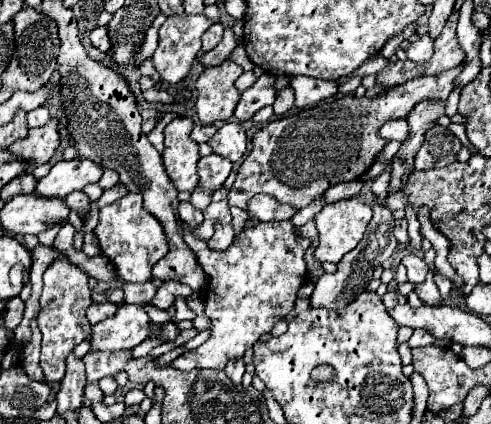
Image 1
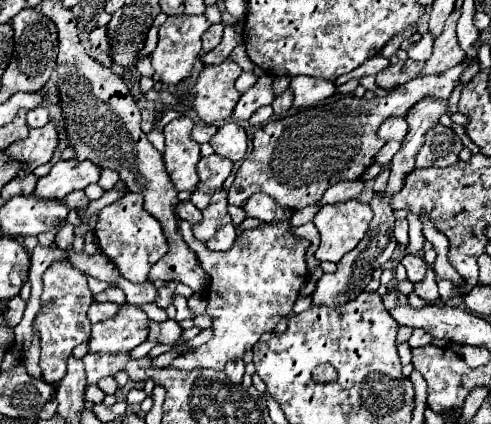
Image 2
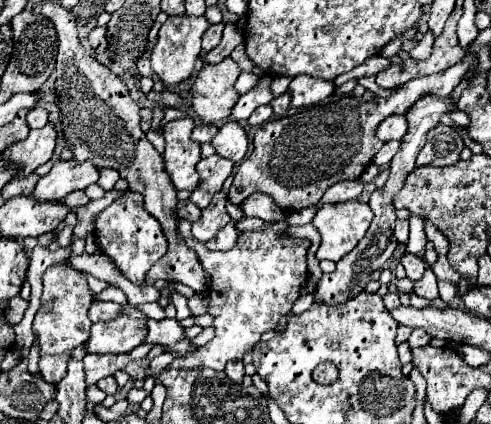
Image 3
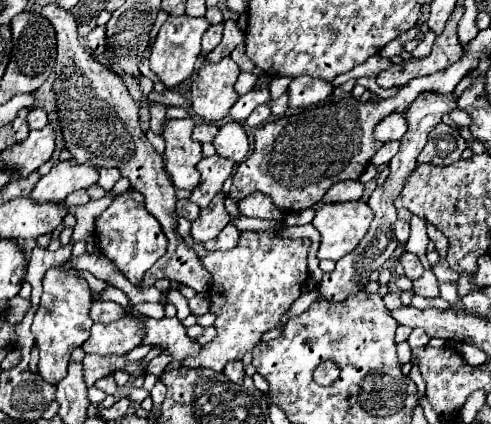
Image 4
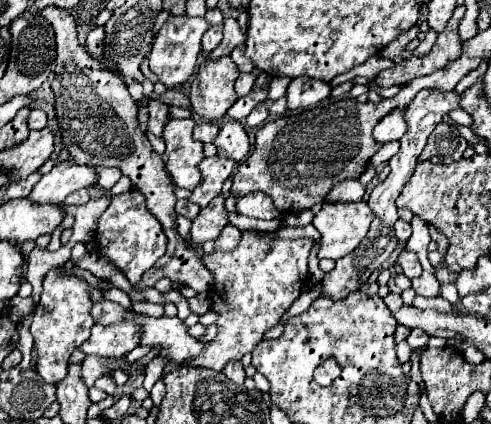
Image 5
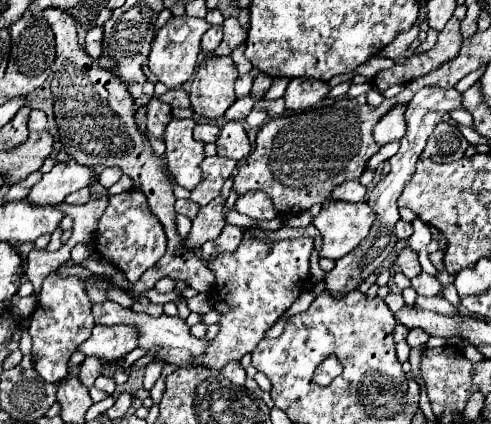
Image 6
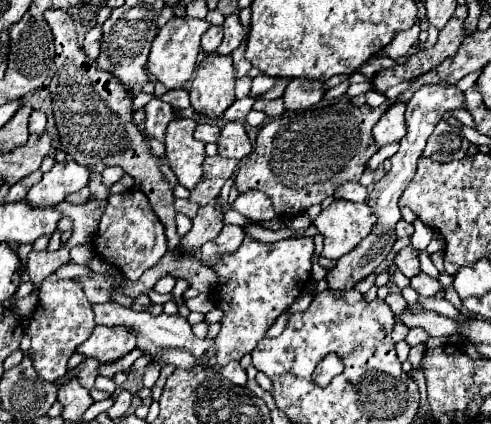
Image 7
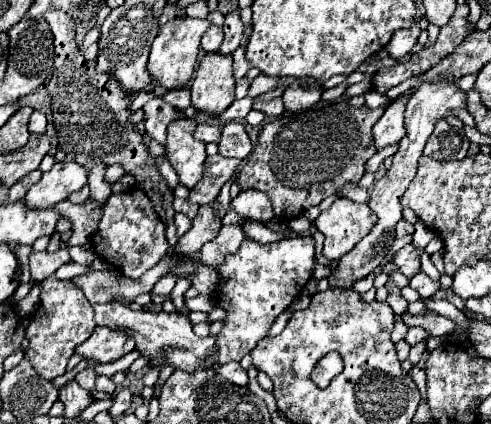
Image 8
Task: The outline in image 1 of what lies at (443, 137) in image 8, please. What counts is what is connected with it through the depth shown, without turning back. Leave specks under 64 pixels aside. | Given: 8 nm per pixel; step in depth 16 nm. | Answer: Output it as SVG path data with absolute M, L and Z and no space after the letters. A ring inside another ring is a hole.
M434 126L428 130L428 138L416 152L414 170L440 168L450 162L456 162L456 154L462 148L460 140L444 126Z

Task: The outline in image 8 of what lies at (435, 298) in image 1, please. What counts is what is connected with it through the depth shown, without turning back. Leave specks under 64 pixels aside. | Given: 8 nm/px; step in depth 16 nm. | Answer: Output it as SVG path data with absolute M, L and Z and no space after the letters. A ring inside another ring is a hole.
M424 272L416 274L412 280L410 280L410 286L424 298L430 298L434 296L438 290L440 290L440 282L434 282L430 276L426 276Z

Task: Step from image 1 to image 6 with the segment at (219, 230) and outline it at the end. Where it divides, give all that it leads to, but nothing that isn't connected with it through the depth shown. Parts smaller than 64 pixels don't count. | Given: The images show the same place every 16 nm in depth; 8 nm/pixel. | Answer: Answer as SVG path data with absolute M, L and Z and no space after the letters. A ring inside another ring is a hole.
M226 224L222 234L212 240L212 242L206 242L202 246L202 254L204 256L210 256L210 254L216 254L216 252L222 252L222 250L236 250L238 244L242 240L242 230L238 226L232 226L232 224Z

